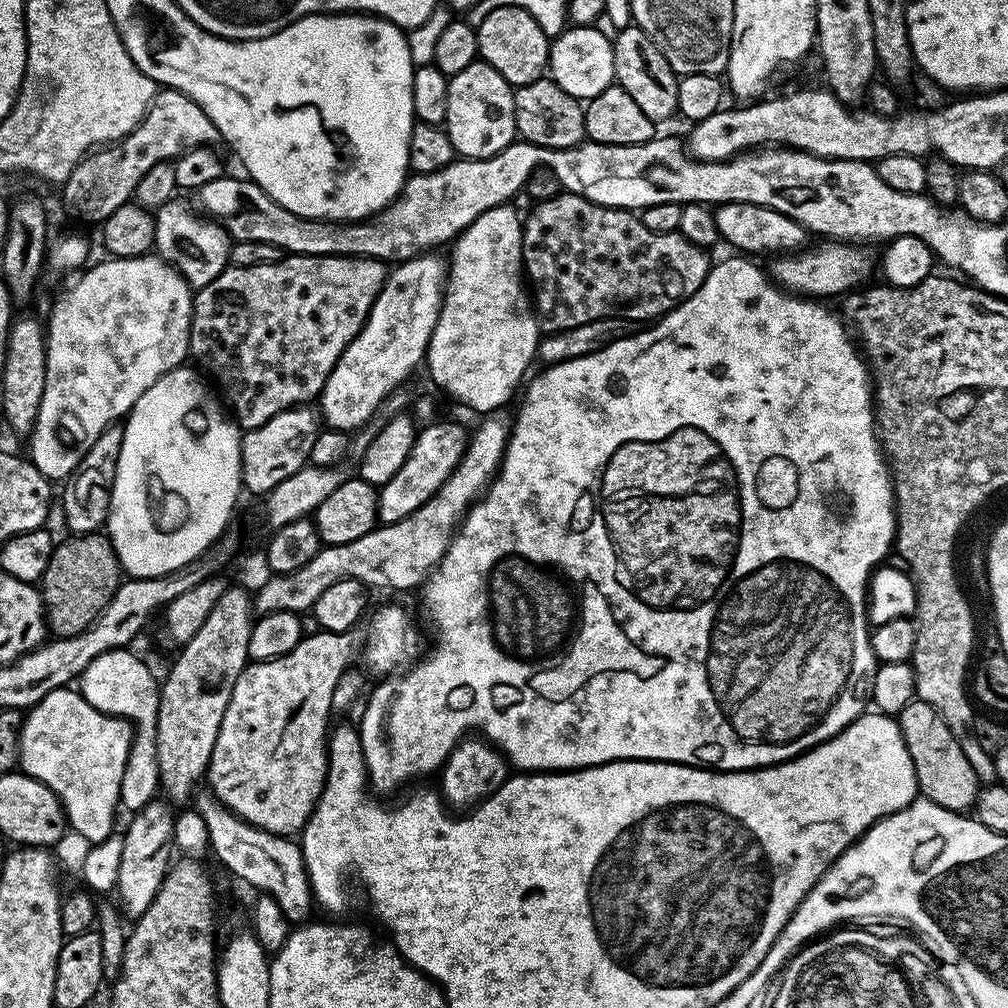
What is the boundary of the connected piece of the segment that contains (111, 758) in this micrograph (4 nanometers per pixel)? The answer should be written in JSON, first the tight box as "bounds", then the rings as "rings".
{"bounds":[19,686,134,845],"rings":[[[65,686],[59,688],[58,690],[48,692],[46,698],[42,698],[32,709],[27,711],[27,714],[23,717],[20,730],[20,740],[19,740],[19,767],[25,775],[35,778],[36,780],[42,782],[47,788],[51,789],[53,793],[59,798],[63,808],[67,823],[69,827],[74,828],[75,832],[82,838],[84,838],[86,843],[95,845],[101,843],[107,837],[113,835],[115,831],[114,828],[114,816],[116,810],[118,811],[119,801],[120,801],[120,790],[122,776],[124,774],[124,768],[127,762],[127,756],[129,754],[129,748],[132,742],[134,727],[131,721],[109,716],[107,714],[102,714],[96,708],[92,708],[92,705],[88,704],[86,700],[82,697],[77,689],[70,686]]]}

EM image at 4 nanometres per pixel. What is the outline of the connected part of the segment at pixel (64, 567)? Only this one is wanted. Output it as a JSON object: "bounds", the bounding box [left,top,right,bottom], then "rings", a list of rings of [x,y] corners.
{"bounds":[42,531,121,638],"rings":[[[103,531],[87,532],[84,536],[72,534],[61,539],[53,547],[50,566],[46,566],[42,581],[47,631],[56,638],[82,634],[106,610],[121,582],[120,559]]]}

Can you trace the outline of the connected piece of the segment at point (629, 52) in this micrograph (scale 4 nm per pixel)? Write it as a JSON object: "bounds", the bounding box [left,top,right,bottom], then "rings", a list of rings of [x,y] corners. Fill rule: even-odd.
{"bounds":[612,26,680,122],"rings":[[[635,26],[619,29],[615,35],[612,40],[615,83],[622,90],[626,90],[626,94],[630,94],[634,102],[638,102],[642,114],[646,114],[646,118],[650,118],[653,122],[675,117],[680,77],[670,66],[670,62],[666,62],[666,54],[662,54],[662,50],[658,50],[656,43],[643,30]]]}

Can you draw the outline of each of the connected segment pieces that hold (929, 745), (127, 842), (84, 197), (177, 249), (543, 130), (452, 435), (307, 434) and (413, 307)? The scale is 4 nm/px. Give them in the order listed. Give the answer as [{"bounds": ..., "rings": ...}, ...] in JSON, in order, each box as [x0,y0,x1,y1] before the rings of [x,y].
[{"bounds":[898,698,982,813],"rings":[[[915,698],[901,710],[898,719],[906,750],[910,750],[910,758],[914,762],[919,795],[951,812],[967,813],[975,805],[982,785],[974,774],[974,766],[966,762],[966,754],[962,754],[962,746],[958,746],[950,726],[942,722],[934,706]]]},{"bounds":[114,798,176,918],"rings":[[[156,798],[137,811],[128,824],[128,833],[124,832],[122,836],[122,860],[118,865],[114,892],[115,895],[120,895],[120,904],[124,907],[125,914],[132,916],[131,918],[146,914],[162,886],[164,875],[168,873],[170,861],[173,859],[176,817],[174,809],[172,810],[168,804],[163,804],[161,800]]]},{"bounds":[62,88,220,225],"rings":[[[164,88],[157,91],[147,114],[129,136],[124,136],[115,144],[97,147],[83,156],[78,166],[74,166],[70,178],[66,178],[62,185],[64,204],[74,219],[103,225],[104,220],[118,210],[118,206],[129,203],[136,196],[138,182],[150,166],[160,160],[175,161],[176,157],[192,148],[206,148],[219,140],[220,132],[198,102],[178,90]]]},{"bounds":[154,199,233,290],"rings":[[[180,199],[167,200],[155,209],[154,252],[184,277],[189,288],[199,290],[214,282],[218,274],[222,274],[229,267],[233,241],[221,224],[201,214],[195,207],[192,209],[186,201]]]},{"bounds":[514,78,585,148],"rings":[[[551,78],[521,84],[514,92],[514,118],[519,139],[543,148],[573,148],[585,143],[584,110],[581,101],[566,94],[566,90]]]},{"bounds":[379,422,469,524],"rings":[[[433,422],[421,427],[406,462],[402,462],[402,470],[398,470],[398,474],[394,474],[394,478],[390,478],[390,482],[379,489],[379,523],[393,524],[421,508],[451,478],[452,471],[468,449],[469,439],[469,433],[464,433],[460,424]]]},{"bounds":[240,406,322,494],"rings":[[[297,406],[280,412],[261,428],[250,428],[243,433],[240,441],[242,454],[242,484],[245,489],[259,494],[267,494],[278,486],[278,482],[286,482],[290,474],[309,463],[310,446],[314,446],[316,433],[321,431],[322,424],[311,407]]]},{"bounds":[318,254,446,433],"rings":[[[421,254],[412,260],[397,263],[389,271],[388,281],[378,294],[374,306],[370,310],[364,328],[346,346],[342,358],[334,366],[330,378],[318,397],[319,415],[329,428],[339,428],[342,432],[351,433],[352,428],[360,428],[375,412],[381,411],[382,405],[393,392],[401,387],[400,384],[416,367],[421,367],[425,359],[428,343],[434,334],[434,326],[438,322],[440,307],[444,301],[444,286],[446,283],[446,260],[440,254]]]}]

